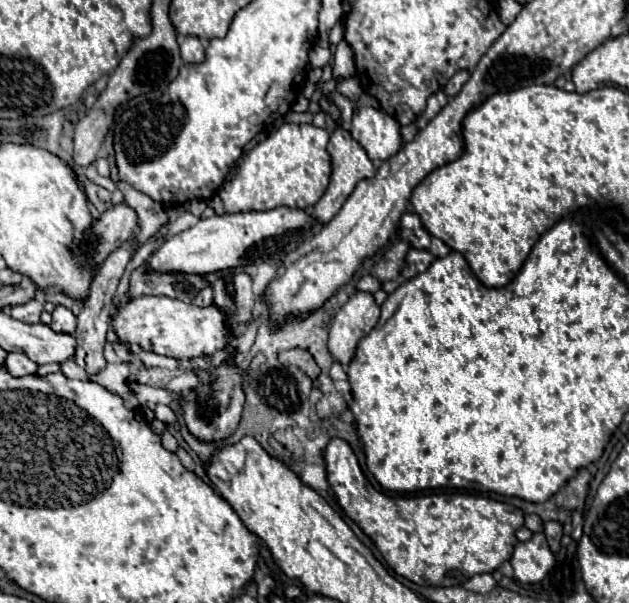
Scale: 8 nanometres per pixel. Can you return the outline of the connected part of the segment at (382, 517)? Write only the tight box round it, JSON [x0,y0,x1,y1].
[323,438,523,586]

